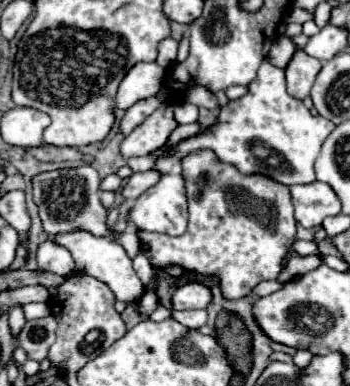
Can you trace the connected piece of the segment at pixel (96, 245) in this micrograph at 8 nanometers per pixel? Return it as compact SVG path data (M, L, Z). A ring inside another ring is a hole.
M75 230L75 232L67 232L67 234L55 234L53 242L57 242L59 246L65 246L73 254L73 260L75 260L79 272L105 282L117 300L121 300L125 304L135 304L141 298L141 294L145 292L145 284L137 278L131 258L127 256L125 248L117 240L97 238L85 230Z

